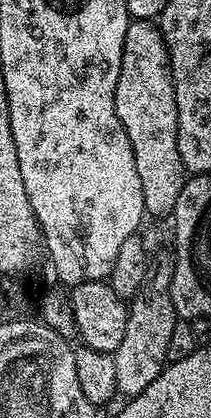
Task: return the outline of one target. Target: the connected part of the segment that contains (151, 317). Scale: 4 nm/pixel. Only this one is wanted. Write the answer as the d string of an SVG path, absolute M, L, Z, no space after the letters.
M169 261L162 263L157 270L155 267L151 276L145 281L144 287L136 293L129 305L126 335L122 338L118 350L112 354L115 358L115 370L117 371L116 390L117 393L123 395L125 393L125 397L131 398L146 390L167 365L170 337L178 319L171 292L174 278L175 267Z

